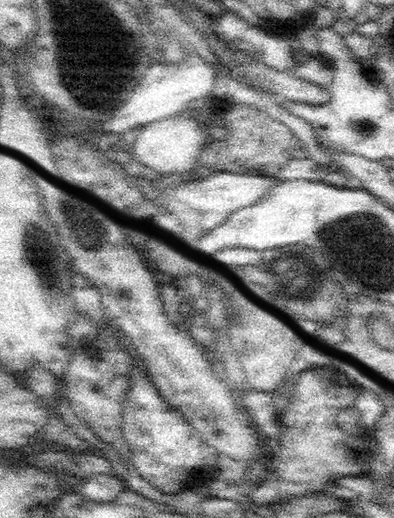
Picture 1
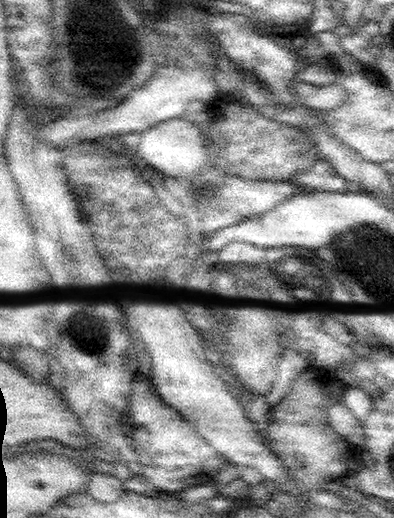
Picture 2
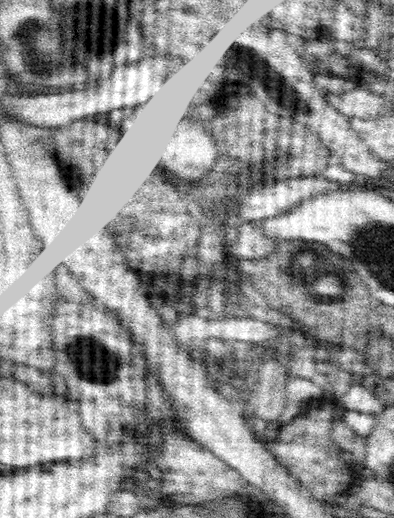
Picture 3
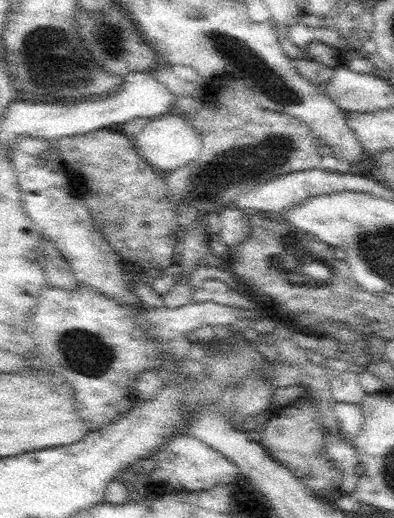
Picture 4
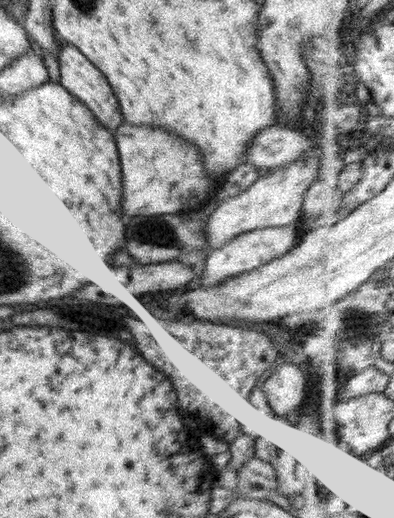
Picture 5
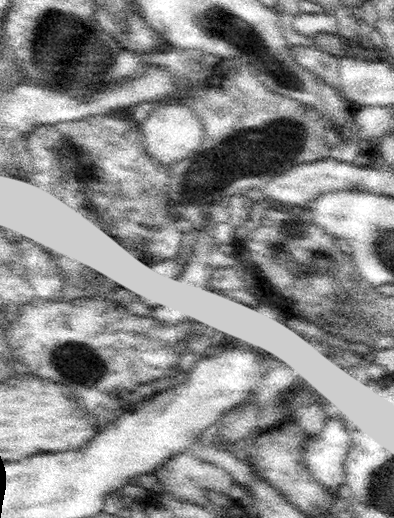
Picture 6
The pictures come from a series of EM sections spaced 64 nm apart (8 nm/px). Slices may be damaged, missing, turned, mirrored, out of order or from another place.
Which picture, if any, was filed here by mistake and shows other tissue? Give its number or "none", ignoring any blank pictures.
5

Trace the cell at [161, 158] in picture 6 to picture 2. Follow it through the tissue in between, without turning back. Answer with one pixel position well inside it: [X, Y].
[178, 148]

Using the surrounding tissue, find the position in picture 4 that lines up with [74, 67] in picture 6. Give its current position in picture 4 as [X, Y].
[65, 83]

